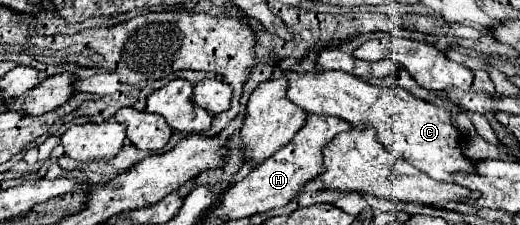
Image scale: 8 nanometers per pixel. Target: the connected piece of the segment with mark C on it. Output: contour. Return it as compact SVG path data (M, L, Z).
M284 71L288 77L288 99L292 103L296 103L298 107L302 107L308 113L324 113L324 115L336 115L344 121L348 121L350 125L358 125L360 129L374 129L378 141L396 157L404 157L406 161L410 161L414 167L418 167L420 171L424 171L426 175L430 175L436 181L446 181L452 183L452 175L458 171L464 173L474 173L474 161L470 161L464 155L462 143L464 137L456 131L456 127L452 125L450 113L446 109L440 109L428 101L416 99L414 95L410 95L406 89L402 87L374 87L350 73L344 71L318 71L318 73L294 73L294 71Z

